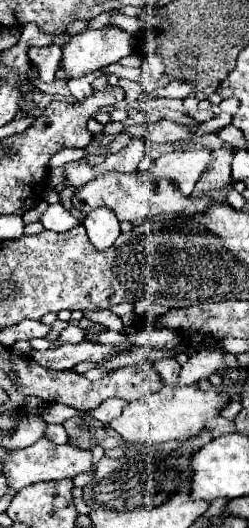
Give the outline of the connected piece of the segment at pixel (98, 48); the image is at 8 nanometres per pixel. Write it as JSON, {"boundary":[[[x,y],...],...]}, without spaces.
{"boundary":[[[116,25],[102,29],[86,29],[74,35],[62,51],[62,67],[74,79],[92,73],[100,67],[112,65],[134,53],[136,37]]]}

